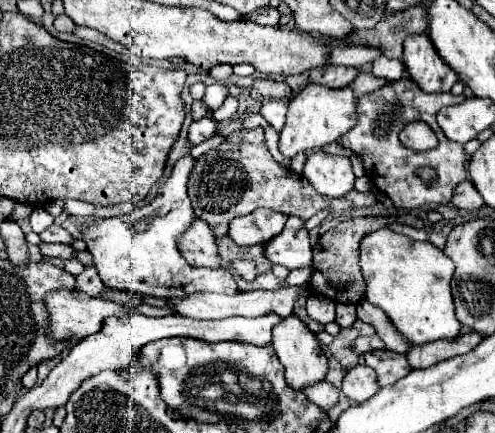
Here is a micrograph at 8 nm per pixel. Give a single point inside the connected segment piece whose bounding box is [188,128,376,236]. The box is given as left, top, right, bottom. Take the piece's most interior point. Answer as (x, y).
(239, 176)

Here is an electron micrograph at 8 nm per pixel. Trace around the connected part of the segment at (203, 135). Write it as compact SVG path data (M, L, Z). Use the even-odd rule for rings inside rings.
M206 116L206 118L198 120L198 122L192 122L190 132L188 132L188 138L190 138L194 144L200 144L200 142L208 140L210 136L214 136L214 130L216 130L216 122Z

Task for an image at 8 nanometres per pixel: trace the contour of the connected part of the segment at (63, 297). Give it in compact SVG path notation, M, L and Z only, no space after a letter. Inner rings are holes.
M54 290L54 292L48 292L46 298L44 298L44 304L46 304L46 312L48 312L48 334L52 336L52 340L56 342L64 342L64 340L82 340L94 332L100 330L104 318L108 316L126 316L126 308L118 306L118 304L112 304L112 302L106 302L102 298L92 298L84 292L78 292L78 290Z

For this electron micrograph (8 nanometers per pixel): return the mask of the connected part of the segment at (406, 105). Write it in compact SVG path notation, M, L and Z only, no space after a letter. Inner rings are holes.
M398 80L392 82L380 90L374 90L370 94L360 96L360 120L352 132L346 132L338 142L354 154L358 154L364 162L366 174L370 176L372 184L386 194L396 208L420 208L424 204L448 204L454 188L466 178L466 162L470 156L464 152L464 146L458 142L452 142L444 136L440 126L436 124L436 114L444 106L460 104L464 100L464 94L454 96L452 92L440 92L440 94L428 94L416 86L412 80ZM412 120L424 120L426 124L432 126L436 132L440 144L434 150L426 152L414 152L406 148L400 140L398 134L400 130L412 122ZM420 166L432 166L438 172L438 180L434 184L426 184L416 176L416 168Z

